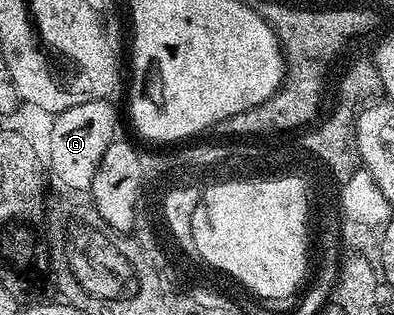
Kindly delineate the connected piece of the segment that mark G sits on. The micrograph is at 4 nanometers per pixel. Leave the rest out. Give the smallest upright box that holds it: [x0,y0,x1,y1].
[47,100,116,191]

